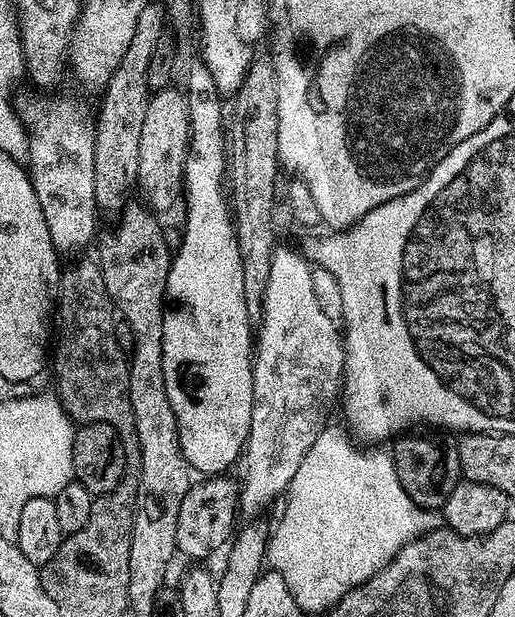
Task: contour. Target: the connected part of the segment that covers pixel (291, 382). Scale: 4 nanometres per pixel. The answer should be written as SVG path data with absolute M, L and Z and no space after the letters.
M276 246L271 249L271 265L269 266L269 278L265 286L265 294L263 295L263 315L258 317L257 331L253 336L253 361L252 368L254 370L253 382L253 414L250 415L250 434L247 436L247 442L243 451L243 463L247 468L245 470L245 478L241 480L239 492L239 512L240 515L247 516L246 519L254 519L259 512L263 511L278 495L279 497L290 487L292 478L296 476L296 472L301 461L305 458L305 454L313 446L313 442L317 440L318 434L328 425L327 420L333 404L338 403L343 387L345 374L345 354L343 353L344 333L341 331L340 325L333 318L321 311L321 305L317 303L317 297L313 291L313 274L311 270L305 270L308 262L301 262L301 258L297 258L297 254L291 254L291 246Z

